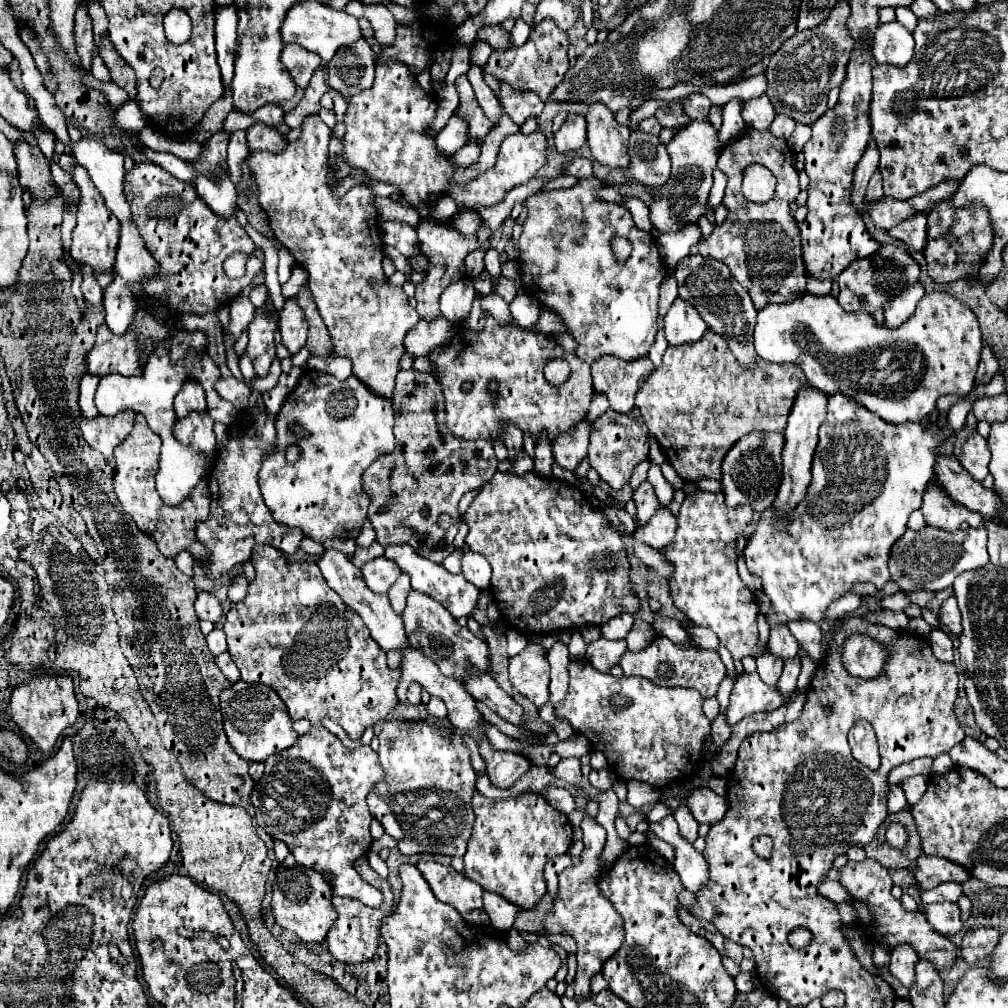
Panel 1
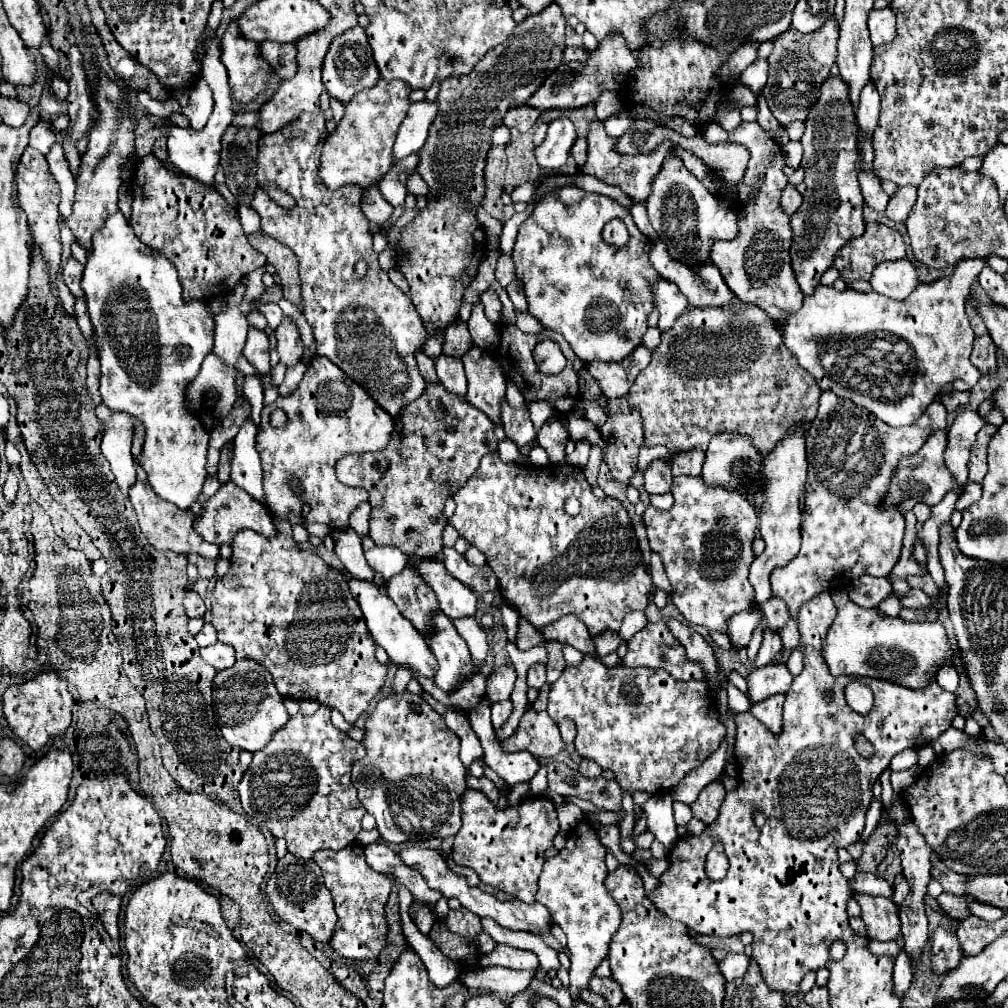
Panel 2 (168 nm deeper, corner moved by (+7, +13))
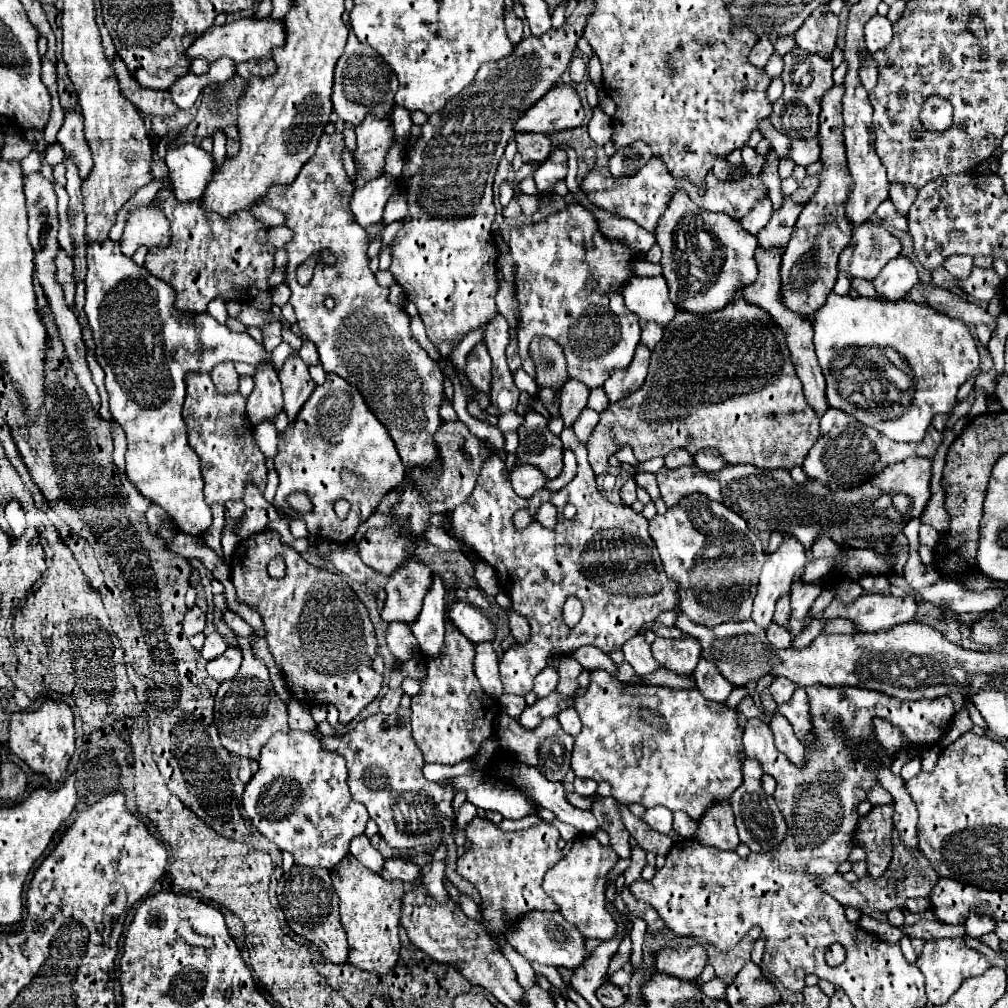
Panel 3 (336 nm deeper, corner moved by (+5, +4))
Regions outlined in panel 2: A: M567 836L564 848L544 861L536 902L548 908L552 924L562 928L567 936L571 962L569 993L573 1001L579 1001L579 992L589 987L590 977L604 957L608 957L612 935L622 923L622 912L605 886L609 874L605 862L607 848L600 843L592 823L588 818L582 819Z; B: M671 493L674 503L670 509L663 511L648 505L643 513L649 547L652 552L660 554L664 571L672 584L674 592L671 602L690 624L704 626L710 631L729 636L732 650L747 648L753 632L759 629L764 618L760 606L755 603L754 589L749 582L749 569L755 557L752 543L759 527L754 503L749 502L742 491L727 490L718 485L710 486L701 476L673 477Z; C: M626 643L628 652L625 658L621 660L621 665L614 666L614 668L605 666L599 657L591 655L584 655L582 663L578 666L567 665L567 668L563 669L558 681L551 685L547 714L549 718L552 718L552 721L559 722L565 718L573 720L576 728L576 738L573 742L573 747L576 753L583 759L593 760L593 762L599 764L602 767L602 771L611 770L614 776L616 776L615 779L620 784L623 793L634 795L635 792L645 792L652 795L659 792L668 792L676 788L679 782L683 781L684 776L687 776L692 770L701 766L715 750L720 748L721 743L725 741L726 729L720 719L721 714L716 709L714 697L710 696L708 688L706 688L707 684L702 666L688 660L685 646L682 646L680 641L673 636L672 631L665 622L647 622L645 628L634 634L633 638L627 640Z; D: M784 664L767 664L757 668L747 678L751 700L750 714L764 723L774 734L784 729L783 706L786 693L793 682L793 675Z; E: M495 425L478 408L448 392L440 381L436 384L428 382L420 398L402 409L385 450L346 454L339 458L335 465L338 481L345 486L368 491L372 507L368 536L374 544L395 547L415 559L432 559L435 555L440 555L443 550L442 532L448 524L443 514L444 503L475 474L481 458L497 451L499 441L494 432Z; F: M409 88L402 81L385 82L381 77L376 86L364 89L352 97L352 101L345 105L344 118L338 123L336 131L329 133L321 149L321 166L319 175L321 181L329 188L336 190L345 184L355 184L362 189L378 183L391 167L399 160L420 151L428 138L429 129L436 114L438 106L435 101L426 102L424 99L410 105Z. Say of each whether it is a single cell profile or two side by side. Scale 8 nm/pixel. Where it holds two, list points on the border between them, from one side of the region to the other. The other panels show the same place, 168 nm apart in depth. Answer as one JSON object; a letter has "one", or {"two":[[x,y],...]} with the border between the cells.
{"A":"one","B":{"two":[[755,604],[742,612],[736,612],[726,622],[725,632]]},"C":{"two":[[621,665],[665,669],[677,680],[704,680]]},"D":{"two":[[784,694],[775,693],[763,700],[752,703]]},"E":"one","F":{"two":[[410,105],[394,138],[392,146],[392,161],[394,163]]}}

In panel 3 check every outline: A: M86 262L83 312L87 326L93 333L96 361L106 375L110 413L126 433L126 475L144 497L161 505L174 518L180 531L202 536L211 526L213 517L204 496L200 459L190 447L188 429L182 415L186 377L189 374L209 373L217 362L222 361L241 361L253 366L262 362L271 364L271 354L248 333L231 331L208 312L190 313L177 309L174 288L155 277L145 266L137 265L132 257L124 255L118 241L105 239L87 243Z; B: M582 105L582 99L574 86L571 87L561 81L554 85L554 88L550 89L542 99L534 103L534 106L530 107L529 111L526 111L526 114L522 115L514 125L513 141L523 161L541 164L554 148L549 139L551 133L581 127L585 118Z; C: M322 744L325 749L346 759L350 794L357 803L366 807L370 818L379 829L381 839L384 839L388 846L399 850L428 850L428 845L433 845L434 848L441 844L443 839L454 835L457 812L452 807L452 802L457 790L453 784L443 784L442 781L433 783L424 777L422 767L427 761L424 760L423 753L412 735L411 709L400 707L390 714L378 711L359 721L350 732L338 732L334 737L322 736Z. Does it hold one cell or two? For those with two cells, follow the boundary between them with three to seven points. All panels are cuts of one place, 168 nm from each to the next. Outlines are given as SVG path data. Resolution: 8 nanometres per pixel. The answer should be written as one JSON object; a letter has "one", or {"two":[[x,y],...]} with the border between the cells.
{"A":"one","B":{"two":[[515,132],[532,130],[542,132],[548,136]]},"C":"one"}

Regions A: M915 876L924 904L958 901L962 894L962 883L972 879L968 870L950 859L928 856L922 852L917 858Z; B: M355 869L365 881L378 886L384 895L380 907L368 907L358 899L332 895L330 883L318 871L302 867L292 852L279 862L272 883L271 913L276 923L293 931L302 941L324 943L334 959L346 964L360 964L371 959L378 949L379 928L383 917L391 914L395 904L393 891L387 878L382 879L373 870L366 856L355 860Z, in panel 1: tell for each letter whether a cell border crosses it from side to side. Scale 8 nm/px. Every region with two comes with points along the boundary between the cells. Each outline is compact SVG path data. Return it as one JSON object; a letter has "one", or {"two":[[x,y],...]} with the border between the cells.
{"A":{"two":[[961,883],[955,880],[947,880],[940,882],[932,888],[921,890]]},"B":{"two":[[333,895],[330,901],[336,912],[336,918],[326,932],[323,939],[324,942]]}}

